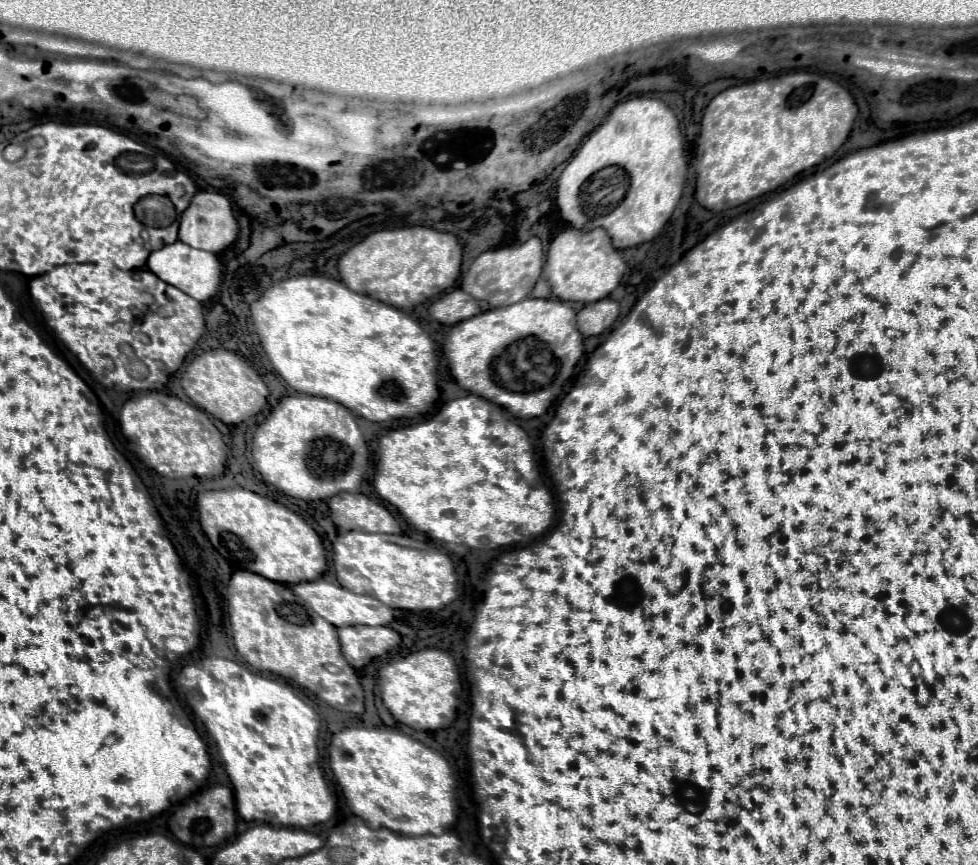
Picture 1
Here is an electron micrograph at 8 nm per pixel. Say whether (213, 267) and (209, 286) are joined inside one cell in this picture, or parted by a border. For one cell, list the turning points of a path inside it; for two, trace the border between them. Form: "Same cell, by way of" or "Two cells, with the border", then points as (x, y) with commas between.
Same cell, by way of (212, 277)

